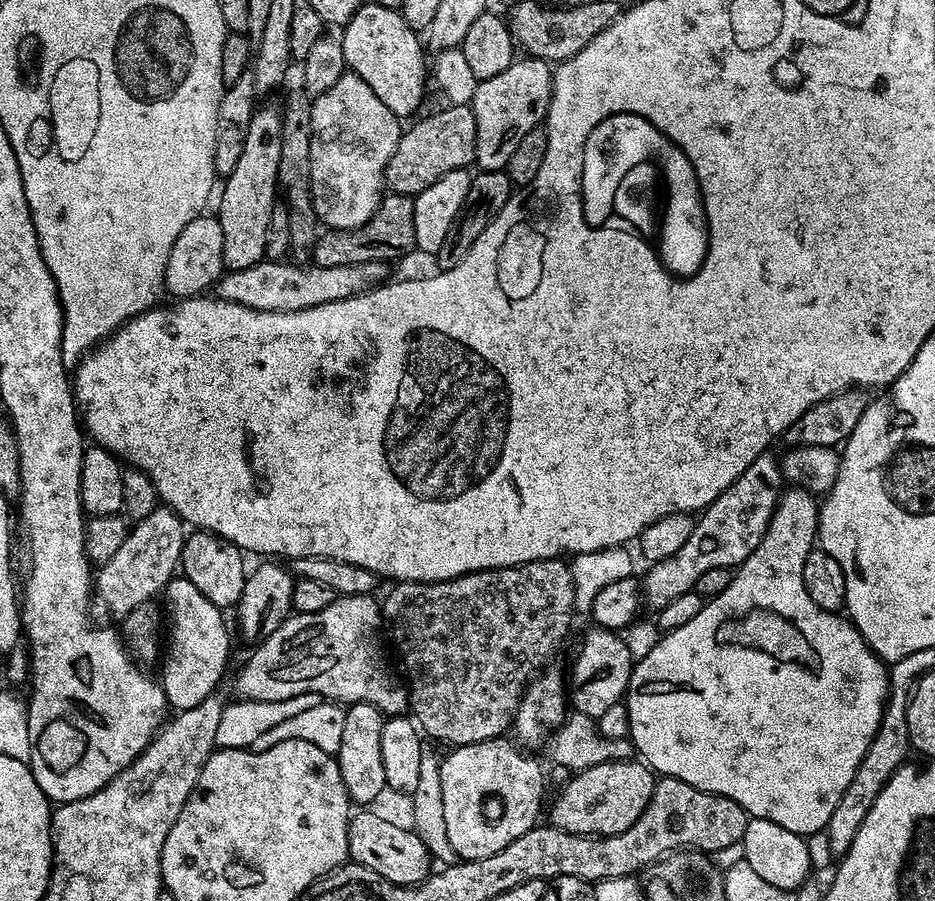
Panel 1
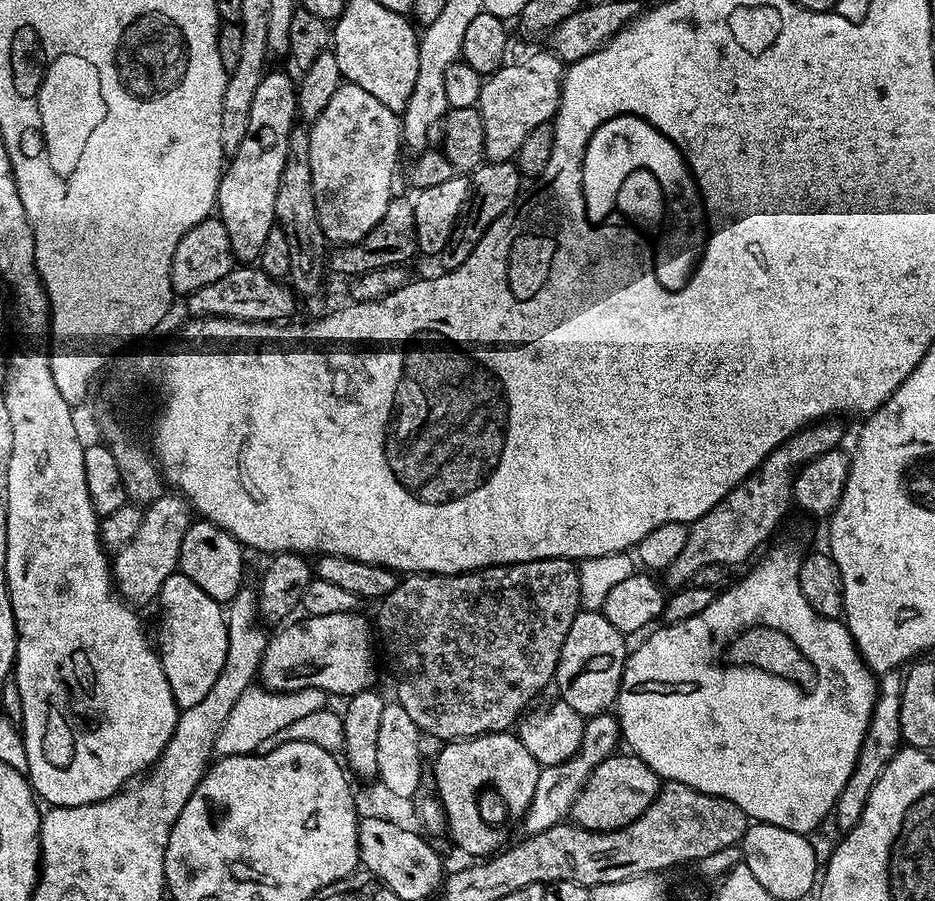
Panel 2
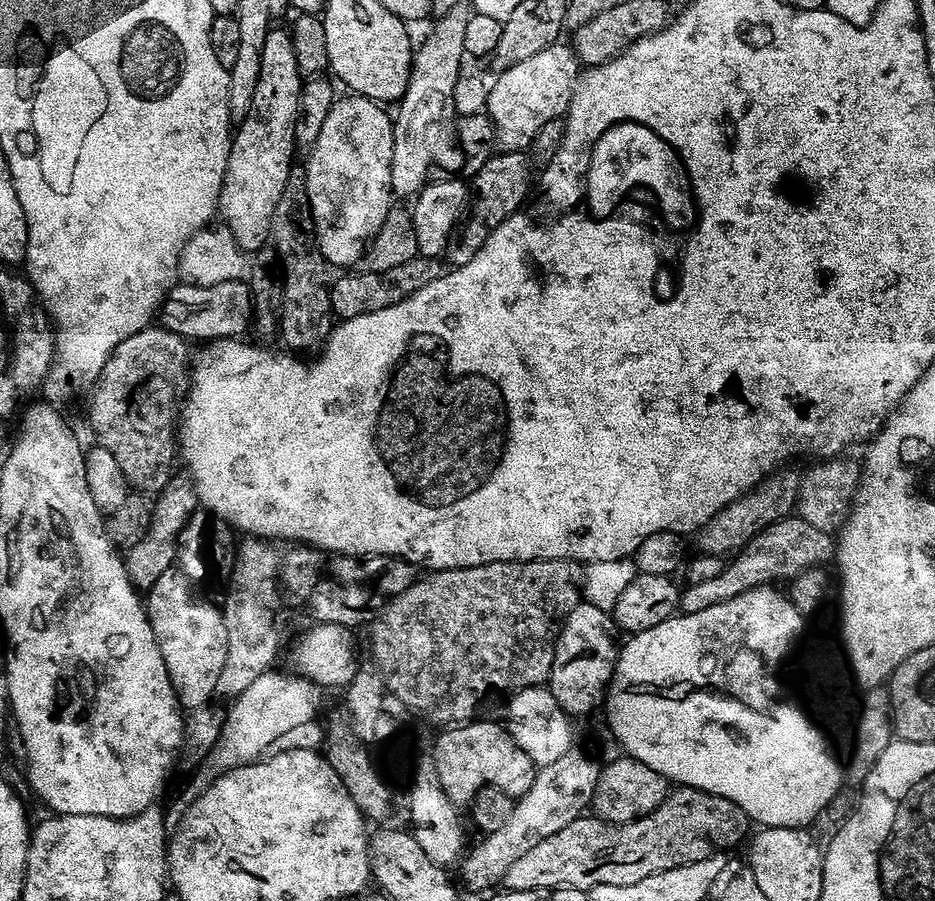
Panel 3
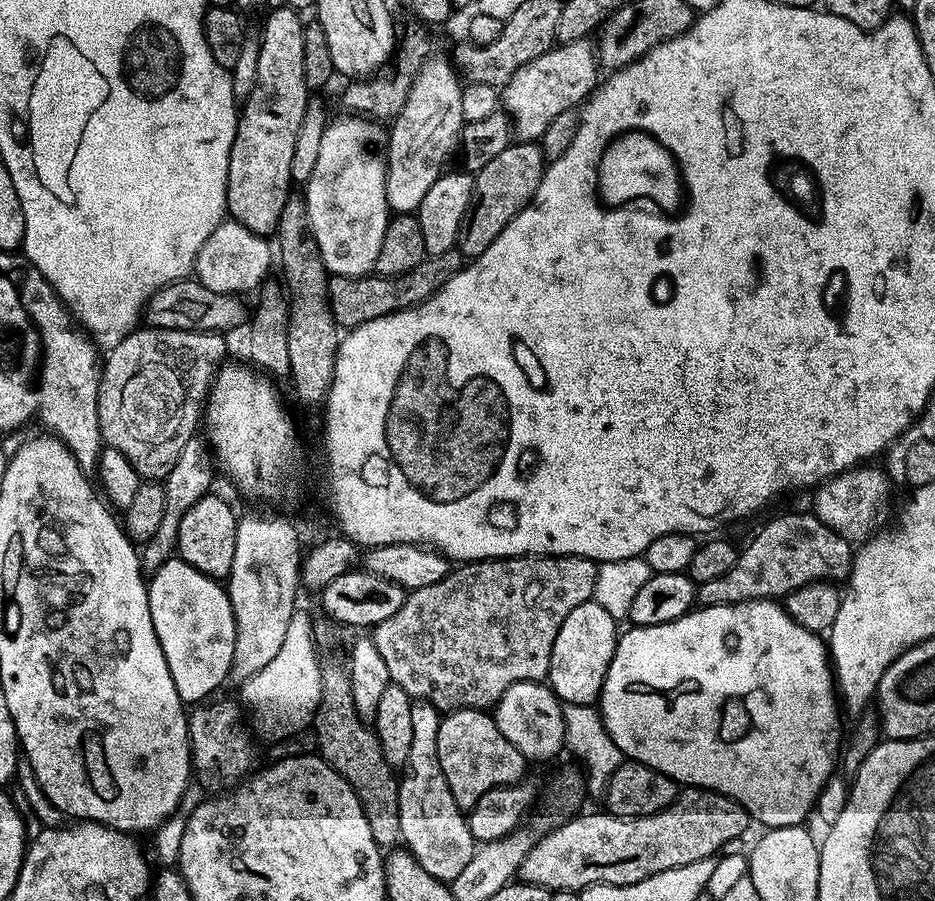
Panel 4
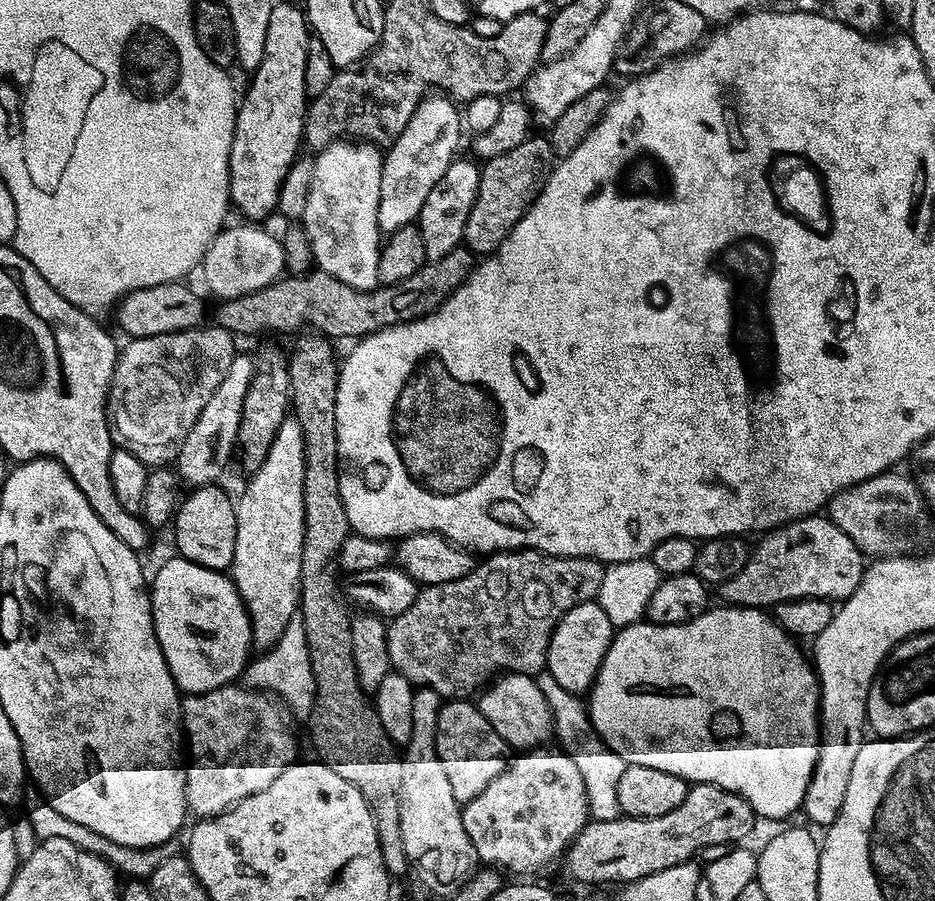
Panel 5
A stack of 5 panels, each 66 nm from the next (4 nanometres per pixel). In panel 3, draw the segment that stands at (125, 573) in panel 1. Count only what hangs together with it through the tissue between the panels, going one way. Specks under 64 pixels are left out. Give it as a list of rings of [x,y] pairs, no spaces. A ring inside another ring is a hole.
[[[174,474],[170,482],[155,497],[154,518],[150,522],[150,530],[146,530],[146,538],[142,542],[131,545],[126,552],[128,577],[137,590],[147,590],[162,578],[177,563],[176,551],[178,538],[186,526],[186,522],[198,510],[196,488],[192,485],[192,478],[187,474]]]

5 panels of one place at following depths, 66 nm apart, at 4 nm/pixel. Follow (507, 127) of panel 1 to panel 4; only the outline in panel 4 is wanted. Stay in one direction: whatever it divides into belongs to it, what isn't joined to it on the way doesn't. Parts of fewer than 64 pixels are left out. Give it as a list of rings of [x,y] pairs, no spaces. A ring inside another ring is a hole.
[[[587,39],[575,40],[569,44],[557,43],[548,49],[546,54],[538,54],[526,66],[518,69],[514,75],[502,86],[502,108],[507,112],[509,120],[512,121],[512,130],[515,139],[520,142],[536,142],[550,126],[550,122],[562,114],[562,110],[570,110],[576,105],[588,99],[592,94],[592,89],[598,83],[598,57],[593,45]]]

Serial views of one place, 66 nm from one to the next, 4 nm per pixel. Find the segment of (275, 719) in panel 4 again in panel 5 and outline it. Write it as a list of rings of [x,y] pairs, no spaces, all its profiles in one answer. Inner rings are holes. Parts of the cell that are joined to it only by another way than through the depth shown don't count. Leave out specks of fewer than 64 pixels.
[[[299,615],[290,618],[286,630],[272,648],[261,653],[257,659],[255,657],[249,661],[242,673],[242,680],[247,687],[271,692],[283,703],[288,702],[290,712],[292,710],[300,720],[307,719],[312,712],[316,697],[316,683],[310,662],[309,647],[306,645],[304,623],[301,622]]]

